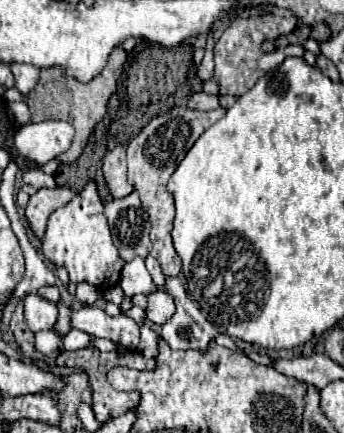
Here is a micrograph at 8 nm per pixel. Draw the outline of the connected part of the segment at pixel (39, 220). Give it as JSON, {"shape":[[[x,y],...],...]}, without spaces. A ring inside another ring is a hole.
{"shape":[[[56,187],[56,189],[38,189],[36,195],[30,197],[28,207],[26,207],[26,221],[30,223],[34,235],[38,239],[44,237],[46,231],[46,221],[52,211],[58,207],[64,207],[72,199],[72,191],[66,187]]]}

